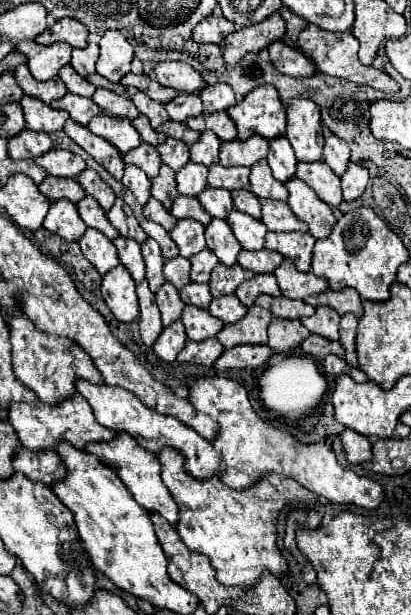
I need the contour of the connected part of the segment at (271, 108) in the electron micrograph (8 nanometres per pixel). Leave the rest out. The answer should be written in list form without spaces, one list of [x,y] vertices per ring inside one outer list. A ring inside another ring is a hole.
[[[257,87],[251,95],[245,95],[243,101],[231,107],[227,115],[235,121],[241,141],[251,135],[275,139],[285,133],[285,107],[273,87]]]

